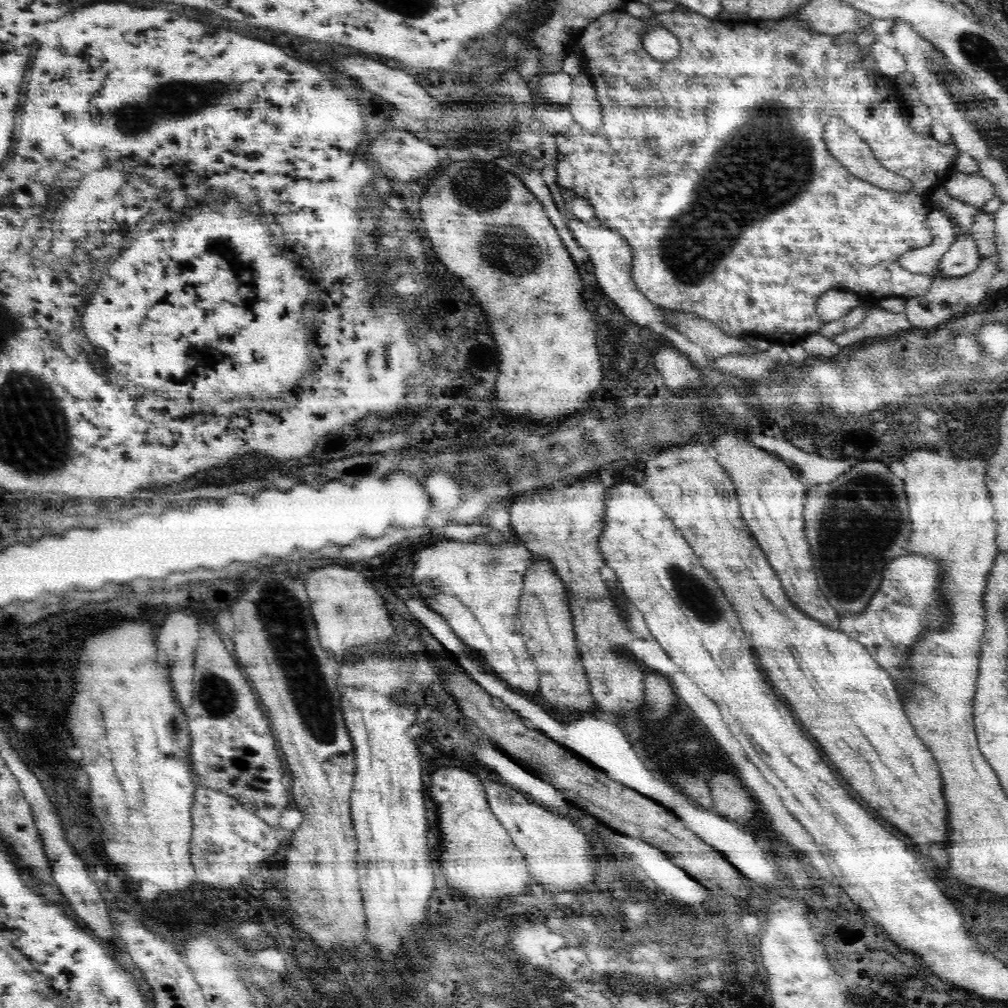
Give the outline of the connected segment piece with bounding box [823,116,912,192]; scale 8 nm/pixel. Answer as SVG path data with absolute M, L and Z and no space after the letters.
M833 116L827 120L827 123L824 125L823 138L830 154L835 156L850 171L850 174L866 182L871 182L874 186L879 186L879 188L884 190L908 192L912 188L912 181L908 180L908 178L884 168L870 150L868 143L862 140L861 136L858 136L856 129L850 128L850 125L840 119L840 117Z

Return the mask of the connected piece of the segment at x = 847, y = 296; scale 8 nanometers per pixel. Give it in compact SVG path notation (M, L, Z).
M828 290L818 297L816 310L827 323L842 318L846 312L860 306L862 301L853 292Z

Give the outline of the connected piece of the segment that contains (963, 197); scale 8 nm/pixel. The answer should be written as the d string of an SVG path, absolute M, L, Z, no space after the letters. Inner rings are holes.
M951 173L941 185L950 197L977 207L986 205L995 196L994 185L982 175Z

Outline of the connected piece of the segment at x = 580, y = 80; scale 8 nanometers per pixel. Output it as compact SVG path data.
M585 71L575 74L572 81L571 111L584 131L595 133L602 124L602 111L591 79Z

